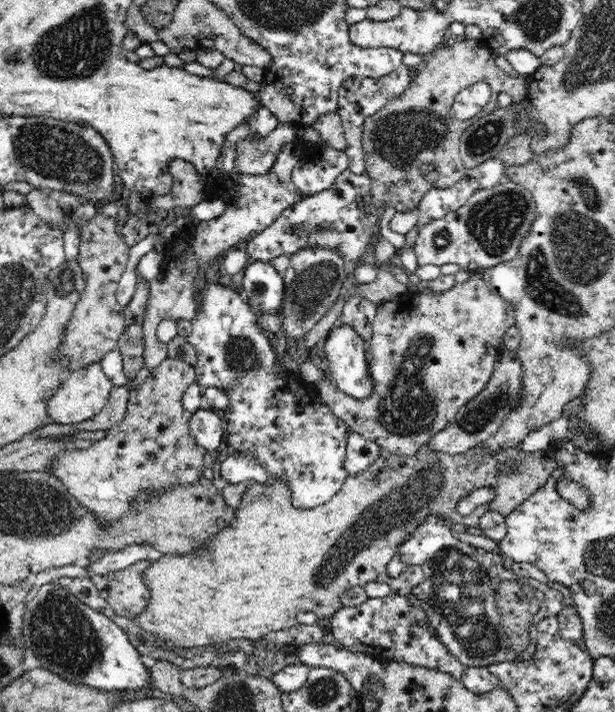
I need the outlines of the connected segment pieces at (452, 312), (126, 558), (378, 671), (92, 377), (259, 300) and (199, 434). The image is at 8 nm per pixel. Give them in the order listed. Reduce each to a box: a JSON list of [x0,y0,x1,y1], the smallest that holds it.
[[315,271,516,457],[83,545,161,575],[293,642,382,694],[47,361,112,424],[240,262,286,313],[187,408,224,452]]

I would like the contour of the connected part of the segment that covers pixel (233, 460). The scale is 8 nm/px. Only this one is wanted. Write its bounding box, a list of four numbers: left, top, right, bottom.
[220,452,270,484]

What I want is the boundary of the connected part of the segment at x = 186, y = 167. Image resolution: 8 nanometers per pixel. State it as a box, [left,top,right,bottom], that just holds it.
[148,159,206,210]

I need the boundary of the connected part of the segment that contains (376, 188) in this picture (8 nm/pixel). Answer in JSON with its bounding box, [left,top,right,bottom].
[362,40,505,212]

